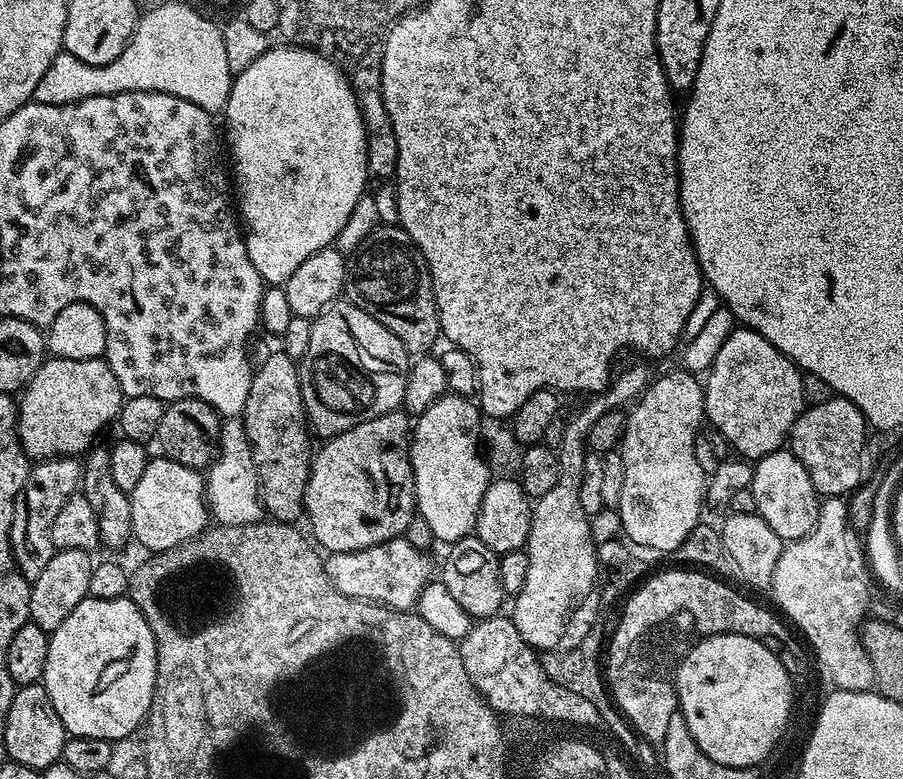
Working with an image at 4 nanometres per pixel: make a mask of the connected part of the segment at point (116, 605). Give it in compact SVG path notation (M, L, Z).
M131 599L93 600L74 606L74 614L58 626L48 637L46 670L42 681L50 694L50 702L64 723L65 733L72 736L118 741L131 736L145 723L152 708L152 695L156 689L156 643L146 618Z

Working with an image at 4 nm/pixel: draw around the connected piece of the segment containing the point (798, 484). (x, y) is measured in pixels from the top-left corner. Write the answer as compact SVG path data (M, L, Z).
M791 450L772 452L755 461L751 490L756 503L756 515L766 522L766 526L770 526L770 530L774 530L774 534L778 534L780 540L800 540L814 530L822 500L814 490L814 482L810 482L810 474L806 474L806 466L798 462Z

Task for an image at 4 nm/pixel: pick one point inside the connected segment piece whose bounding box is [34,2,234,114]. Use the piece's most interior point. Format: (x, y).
(176, 50)

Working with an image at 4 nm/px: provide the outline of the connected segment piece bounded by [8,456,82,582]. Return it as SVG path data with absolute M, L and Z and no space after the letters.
M58 456L55 460L42 460L31 465L24 488L18 494L14 506L14 518L10 526L10 546L16 568L29 582L42 574L43 568L50 563L54 551L50 538L50 526L62 502L78 491L82 484L82 464L70 456Z

